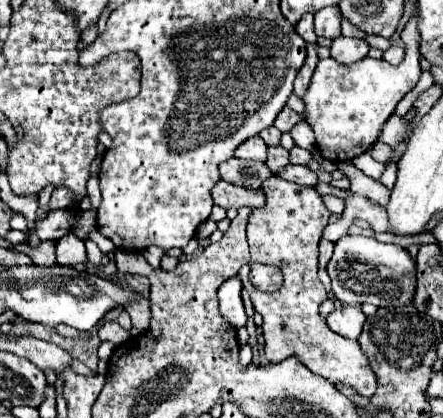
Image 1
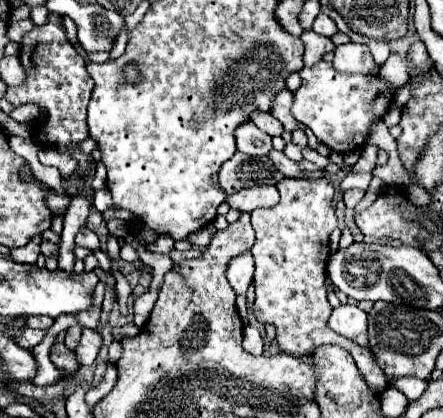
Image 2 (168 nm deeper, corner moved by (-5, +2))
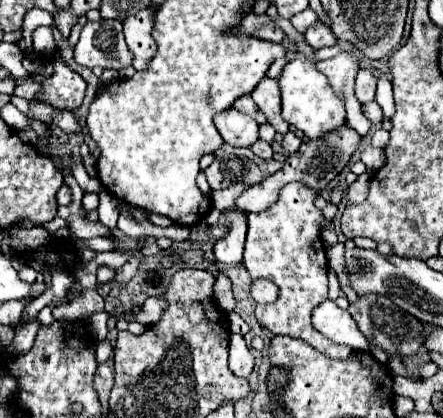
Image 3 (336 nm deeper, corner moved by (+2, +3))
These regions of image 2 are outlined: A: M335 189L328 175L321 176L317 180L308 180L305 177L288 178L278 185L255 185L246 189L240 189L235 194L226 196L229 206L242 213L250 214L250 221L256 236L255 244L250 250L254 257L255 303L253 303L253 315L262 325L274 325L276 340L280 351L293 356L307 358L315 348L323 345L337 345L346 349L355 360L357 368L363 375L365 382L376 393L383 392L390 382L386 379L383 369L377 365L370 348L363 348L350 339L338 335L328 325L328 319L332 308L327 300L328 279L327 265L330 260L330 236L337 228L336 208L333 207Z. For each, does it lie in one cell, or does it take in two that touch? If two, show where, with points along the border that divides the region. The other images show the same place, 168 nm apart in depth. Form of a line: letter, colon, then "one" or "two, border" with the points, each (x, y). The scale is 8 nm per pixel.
A: two, border (276, 185), (279, 193), (279, 199), (276, 203), (271, 207), (256, 208), (250, 214)

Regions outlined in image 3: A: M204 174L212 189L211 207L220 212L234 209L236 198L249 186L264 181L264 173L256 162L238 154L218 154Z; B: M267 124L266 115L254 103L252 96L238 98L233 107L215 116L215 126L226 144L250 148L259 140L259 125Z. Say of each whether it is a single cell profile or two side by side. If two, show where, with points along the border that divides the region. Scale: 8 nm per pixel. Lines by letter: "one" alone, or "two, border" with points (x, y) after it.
A: two, border (249, 185), (239, 183), (221, 190), (212, 191)
B: two, border (233, 107), (241, 113), (249, 115), (259, 124)

